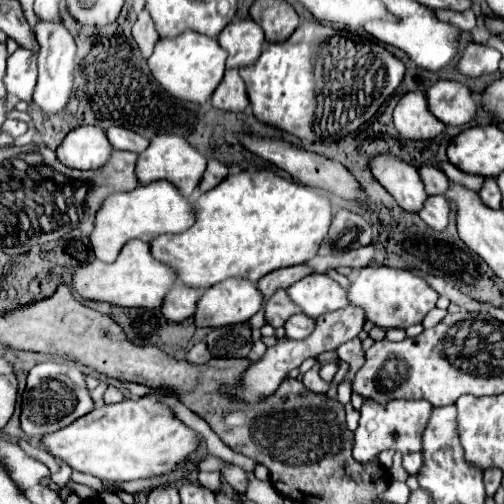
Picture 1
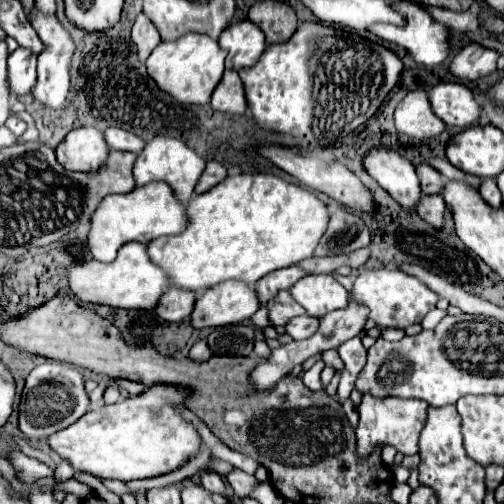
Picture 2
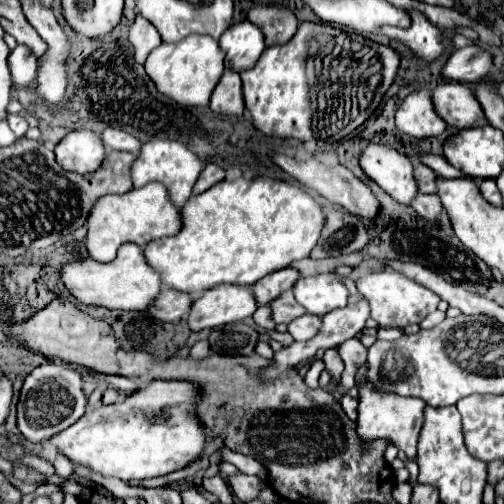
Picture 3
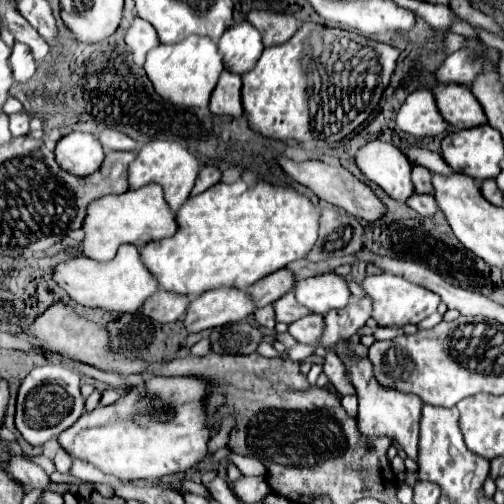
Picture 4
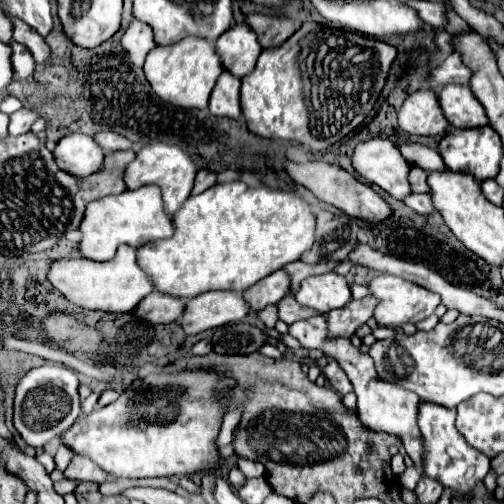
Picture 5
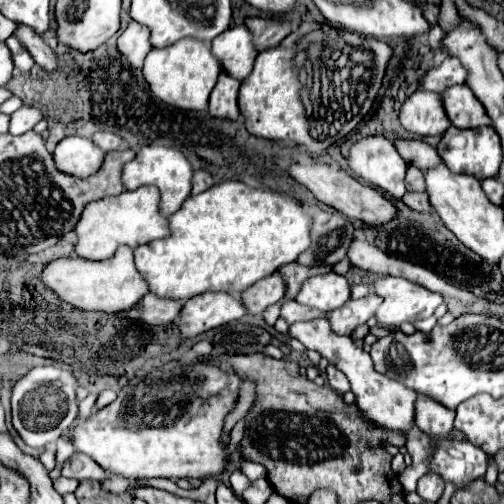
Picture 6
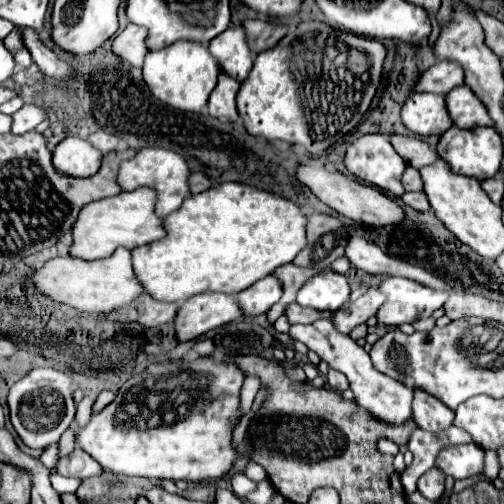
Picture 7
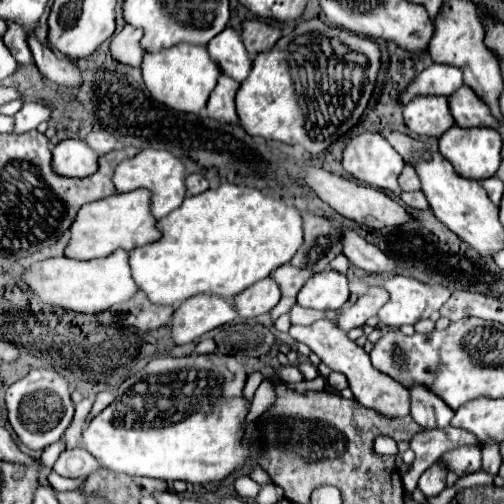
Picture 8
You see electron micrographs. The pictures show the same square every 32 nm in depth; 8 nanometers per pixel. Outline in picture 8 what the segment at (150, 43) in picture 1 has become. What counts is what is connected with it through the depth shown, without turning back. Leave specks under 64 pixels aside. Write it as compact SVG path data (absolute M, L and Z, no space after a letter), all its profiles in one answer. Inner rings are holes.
M126 24L118 34L114 34L110 42L110 52L114 60L128 66L140 66L142 56L144 56L140 38L142 38L142 30L130 24Z

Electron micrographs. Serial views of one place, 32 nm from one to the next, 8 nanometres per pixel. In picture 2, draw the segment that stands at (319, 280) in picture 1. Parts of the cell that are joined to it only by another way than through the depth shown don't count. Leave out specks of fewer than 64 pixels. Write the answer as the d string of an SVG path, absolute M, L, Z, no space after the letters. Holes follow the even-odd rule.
M318 274L318 276L304 276L290 288L294 300L310 314L310 316L324 316L326 312L346 308L348 306L348 290L336 282L332 274Z

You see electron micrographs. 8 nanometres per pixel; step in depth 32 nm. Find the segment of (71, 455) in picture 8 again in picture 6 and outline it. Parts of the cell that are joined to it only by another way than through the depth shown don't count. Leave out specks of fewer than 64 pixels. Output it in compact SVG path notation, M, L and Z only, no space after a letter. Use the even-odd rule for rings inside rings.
M76 452L72 458L68 458L62 464L60 474L66 478L76 478L76 480L84 480L84 478L104 480L104 478L108 478L108 474L90 456L84 456L82 452Z

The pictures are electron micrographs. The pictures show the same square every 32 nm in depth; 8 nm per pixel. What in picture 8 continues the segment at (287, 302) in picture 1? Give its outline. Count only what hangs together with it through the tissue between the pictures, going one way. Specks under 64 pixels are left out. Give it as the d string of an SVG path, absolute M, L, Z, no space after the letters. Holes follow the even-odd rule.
M294 306L290 310L290 318L292 318L292 324L314 324L316 320L320 318L328 318L328 320L336 320L336 316L340 316L340 312L318 312L318 310L308 310L308 308L302 308L302 306Z

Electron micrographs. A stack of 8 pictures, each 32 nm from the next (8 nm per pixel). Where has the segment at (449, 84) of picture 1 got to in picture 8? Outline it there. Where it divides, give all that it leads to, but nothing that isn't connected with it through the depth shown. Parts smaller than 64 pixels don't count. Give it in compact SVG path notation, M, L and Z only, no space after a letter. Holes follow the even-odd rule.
M462 86L458 88L450 98L450 110L458 126L462 128L472 128L472 126L488 126L498 130L500 122L496 116L492 116L492 110L484 106L484 100L480 100L472 88Z

